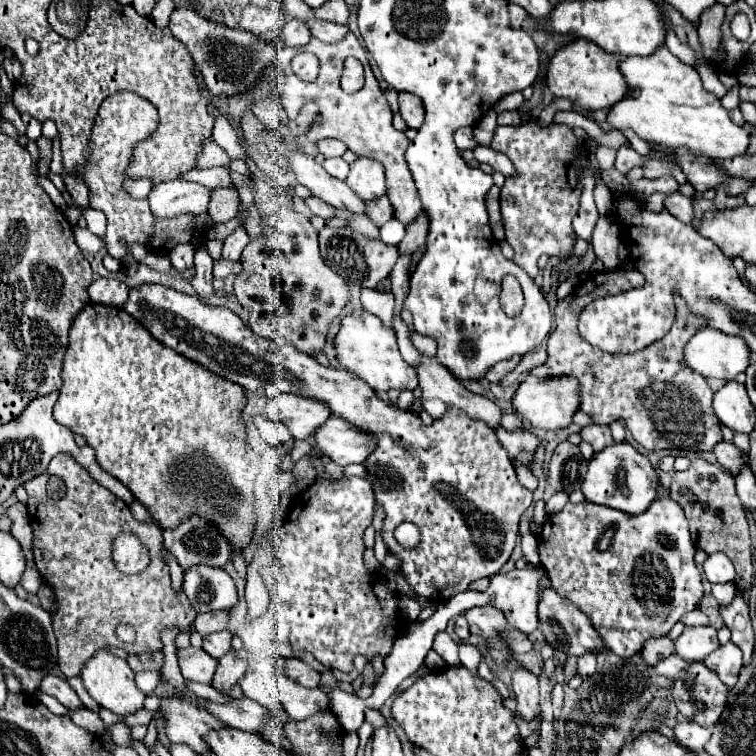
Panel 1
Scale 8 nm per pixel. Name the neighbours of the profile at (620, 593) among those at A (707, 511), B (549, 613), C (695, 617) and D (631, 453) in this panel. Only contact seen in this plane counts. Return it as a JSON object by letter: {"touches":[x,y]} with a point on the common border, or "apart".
{"A":{"touches":[685,517]},"B":{"touches":[582,612]},"C":{"touches":[689,611]},"D":{"touches":[621,510]}}

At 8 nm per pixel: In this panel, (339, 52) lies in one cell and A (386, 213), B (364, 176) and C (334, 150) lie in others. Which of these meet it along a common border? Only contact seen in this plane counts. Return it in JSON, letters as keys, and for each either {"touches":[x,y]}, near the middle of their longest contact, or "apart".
{"A":{"touches":[391,205]},"B":{"touches":[383,169]},"C":{"touches":[335,138]}}

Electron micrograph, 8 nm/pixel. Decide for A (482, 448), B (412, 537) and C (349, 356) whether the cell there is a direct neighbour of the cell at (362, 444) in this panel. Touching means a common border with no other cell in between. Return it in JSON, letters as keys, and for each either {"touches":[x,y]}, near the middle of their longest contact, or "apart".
{"A":{"touches":[358,430]},"B":"apart","C":"apart"}

